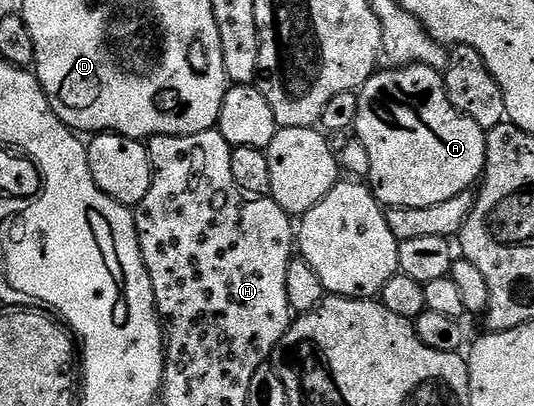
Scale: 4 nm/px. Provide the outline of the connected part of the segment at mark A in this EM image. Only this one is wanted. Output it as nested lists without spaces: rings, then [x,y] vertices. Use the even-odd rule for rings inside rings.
[[[429,65],[384,67],[373,73],[370,80],[364,84],[364,88],[358,93],[358,119],[354,126],[354,137],[355,140],[362,143],[362,147],[366,147],[366,152],[370,154],[370,171],[366,181],[377,201],[385,207],[434,207],[434,203],[446,203],[446,199],[454,199],[454,195],[469,192],[481,180],[484,172],[486,143],[488,142],[485,129],[478,127],[478,123],[474,123],[474,119],[470,119],[456,110],[454,103],[450,103],[450,99],[446,95],[441,70],[432,69]]]

